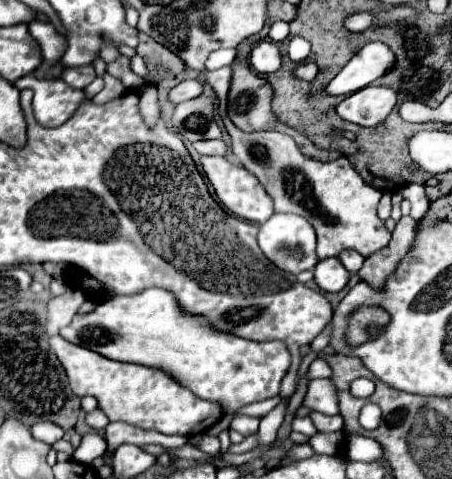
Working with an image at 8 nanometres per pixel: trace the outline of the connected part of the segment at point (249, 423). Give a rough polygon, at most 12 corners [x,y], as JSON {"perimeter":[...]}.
{"perimeter":[[238,416],[230,428],[244,437],[256,433],[260,418]]}

